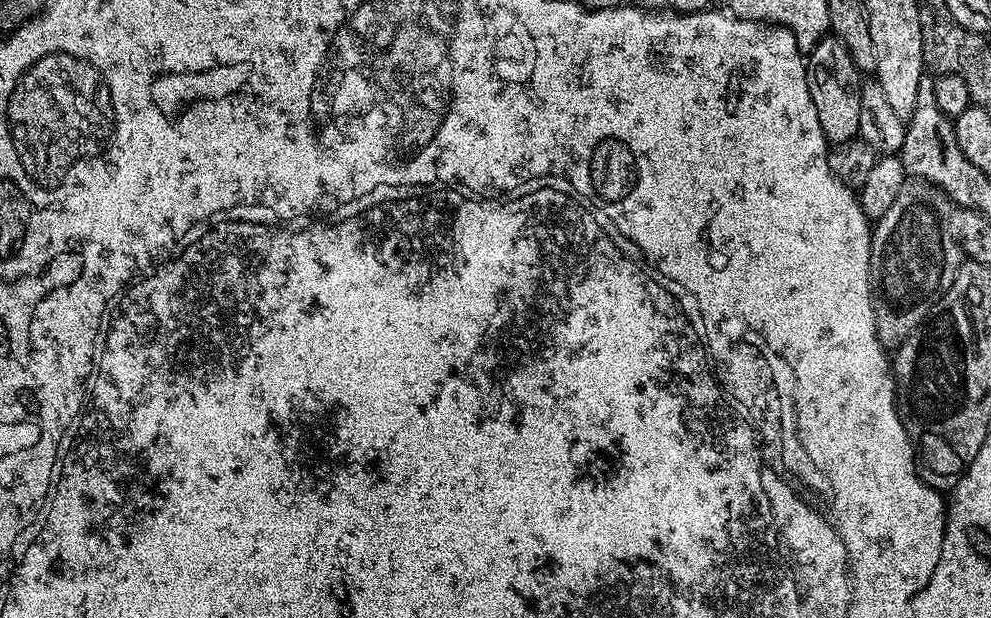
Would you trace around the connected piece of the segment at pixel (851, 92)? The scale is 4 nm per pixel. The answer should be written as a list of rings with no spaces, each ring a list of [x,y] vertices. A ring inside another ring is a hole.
[[[835,34],[825,35],[807,53],[808,85],[810,98],[814,98],[814,110],[818,110],[818,122],[822,122],[822,134],[829,145],[845,144],[848,140],[857,139],[860,135],[858,114],[862,110],[860,101],[860,85],[862,74],[854,66],[854,58],[846,50],[846,46]]]

